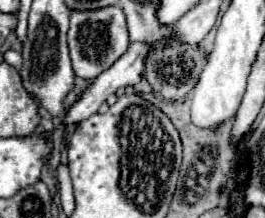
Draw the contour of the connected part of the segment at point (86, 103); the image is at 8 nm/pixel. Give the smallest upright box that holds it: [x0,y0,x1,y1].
[65,43,149,123]

